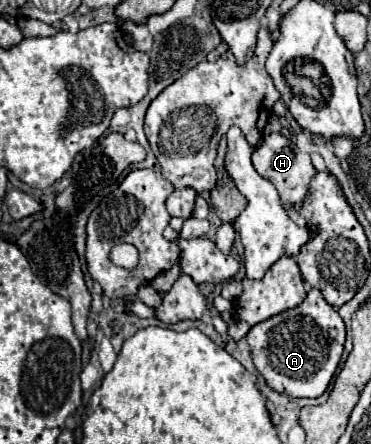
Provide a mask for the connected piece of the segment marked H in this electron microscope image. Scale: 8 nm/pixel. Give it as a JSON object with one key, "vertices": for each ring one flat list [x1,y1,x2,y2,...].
{"vertices":[[270,133,270,135,264,135,264,137,262,137,262,143,260,143,258,147,254,147,252,165,254,165,254,169,256,169,264,179,268,179,268,181,276,187,276,191,278,191,280,201,282,201,284,207,302,203,304,195,308,193,310,179,312,179,312,175,316,173,312,161,310,161,310,155,308,155,308,153,302,153,290,139,286,139,286,137,280,135,280,133]]}

